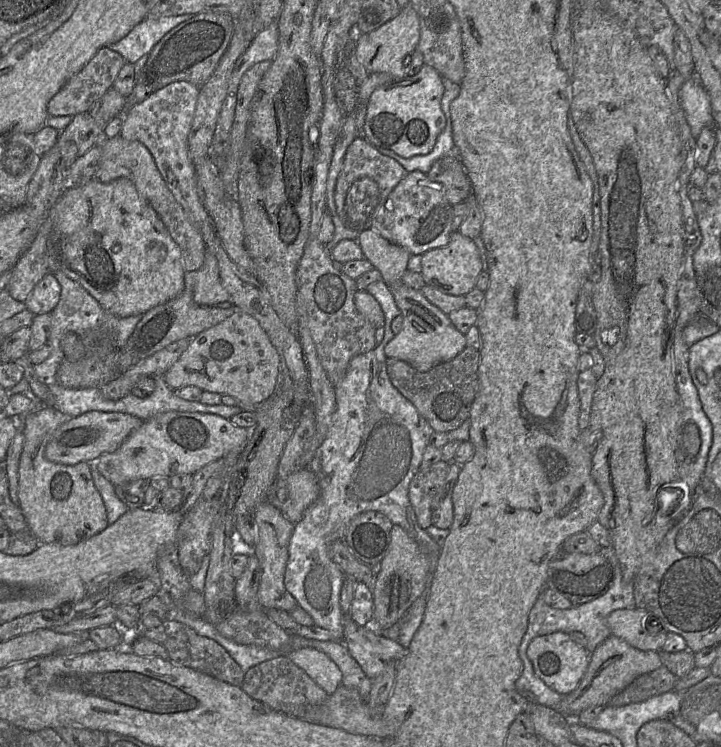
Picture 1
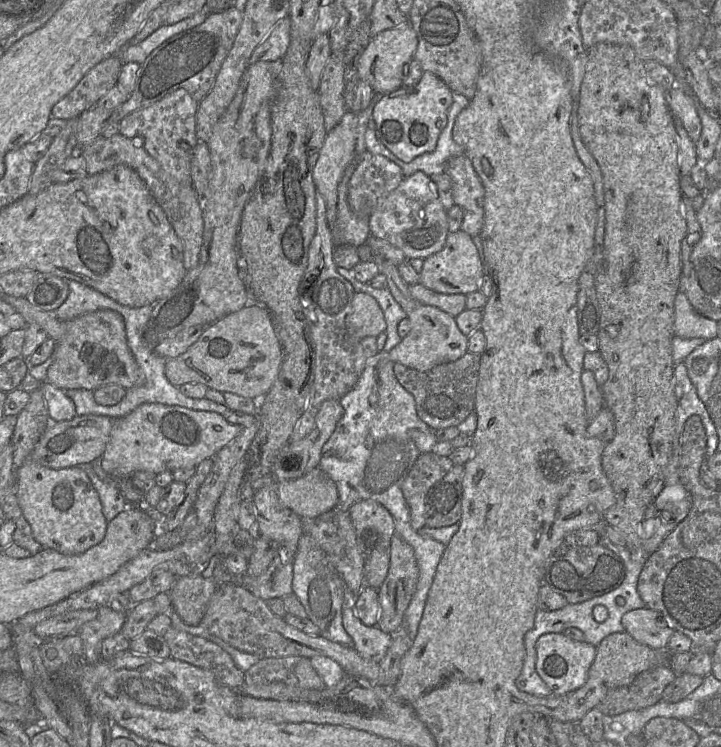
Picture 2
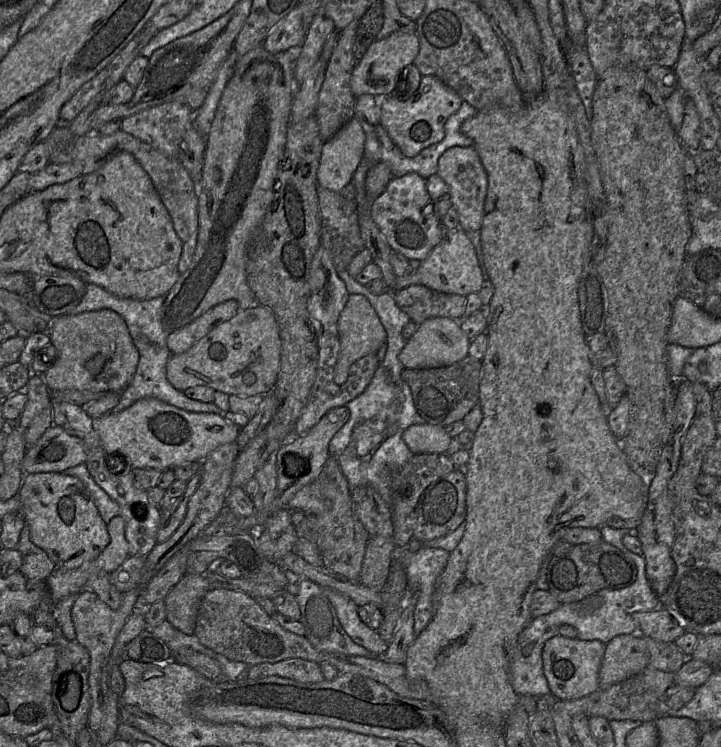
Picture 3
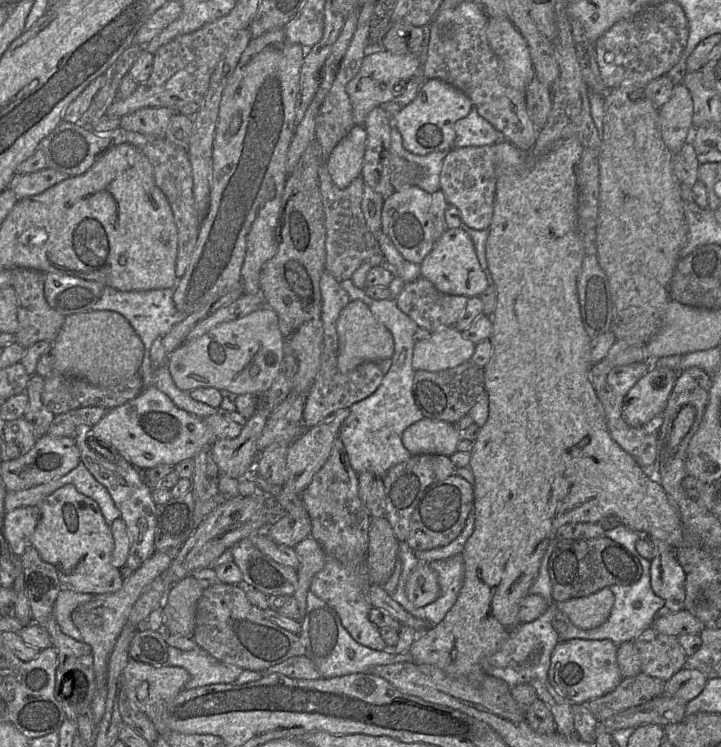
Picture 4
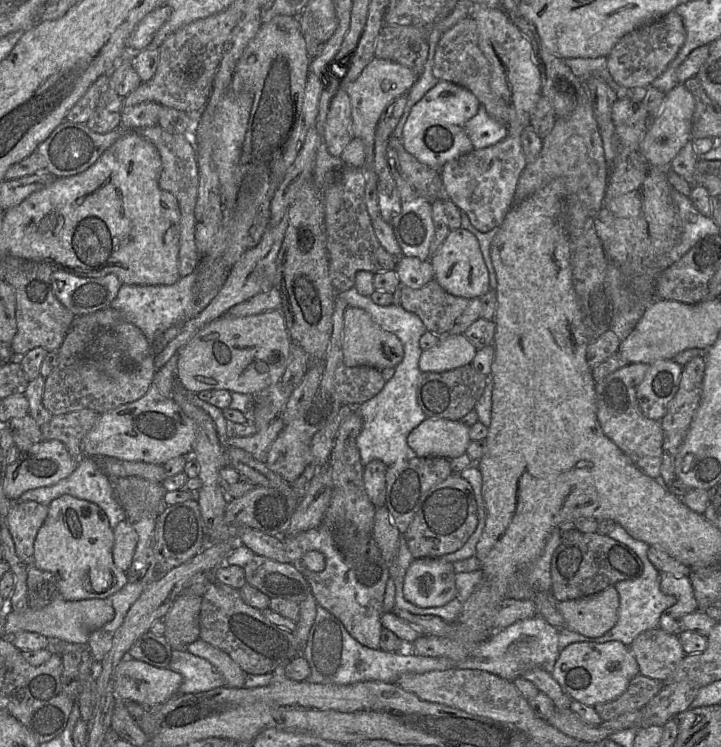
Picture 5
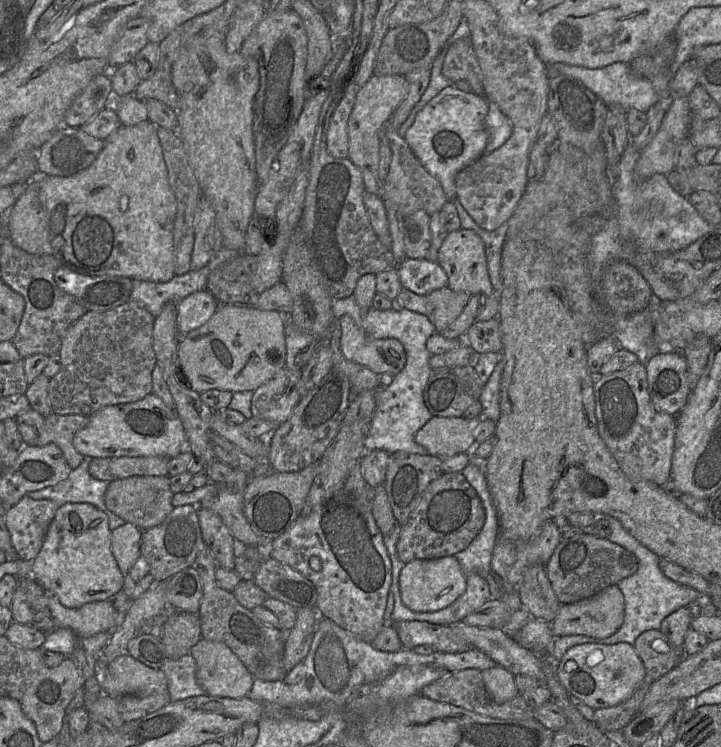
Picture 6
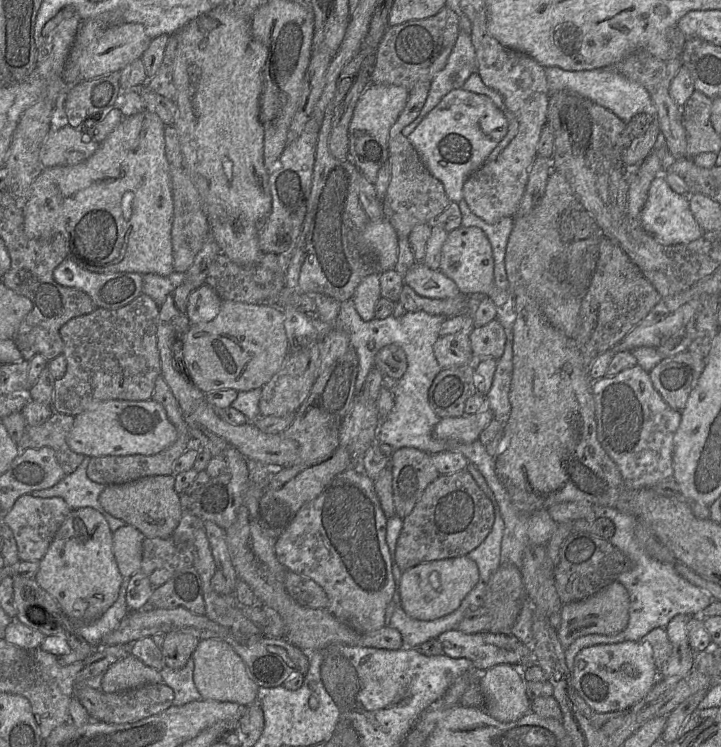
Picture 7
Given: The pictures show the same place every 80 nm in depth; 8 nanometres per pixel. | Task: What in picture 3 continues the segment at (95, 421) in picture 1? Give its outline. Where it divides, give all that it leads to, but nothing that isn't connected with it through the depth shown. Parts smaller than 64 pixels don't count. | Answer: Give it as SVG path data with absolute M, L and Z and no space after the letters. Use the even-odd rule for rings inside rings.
M52 425L32 446L22 460L23 475L40 472L64 472L86 462L83 441Z

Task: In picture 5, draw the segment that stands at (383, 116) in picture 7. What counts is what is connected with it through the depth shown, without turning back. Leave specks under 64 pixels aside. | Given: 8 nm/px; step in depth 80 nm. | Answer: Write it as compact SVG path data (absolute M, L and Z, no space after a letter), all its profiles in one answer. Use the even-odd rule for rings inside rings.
M374 57L347 89L351 102L352 133L354 137L361 139L365 147L365 163L362 168L365 175L364 201L371 219L380 216L378 180L373 169L375 131L386 108L399 96L406 95L415 80L412 70L405 65Z

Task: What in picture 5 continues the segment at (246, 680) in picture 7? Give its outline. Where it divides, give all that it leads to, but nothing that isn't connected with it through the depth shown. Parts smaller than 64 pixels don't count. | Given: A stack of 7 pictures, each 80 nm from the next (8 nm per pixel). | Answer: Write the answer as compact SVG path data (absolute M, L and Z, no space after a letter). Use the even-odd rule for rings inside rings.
M201 639L190 643L183 651L210 662L225 679L225 686L232 688L244 687L247 673L225 651Z

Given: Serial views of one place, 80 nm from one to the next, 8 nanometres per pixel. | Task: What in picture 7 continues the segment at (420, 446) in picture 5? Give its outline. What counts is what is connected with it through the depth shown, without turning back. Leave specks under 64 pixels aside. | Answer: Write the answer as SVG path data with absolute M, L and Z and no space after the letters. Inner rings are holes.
M484 407L475 414L463 414L460 417L444 417L434 428L434 435L438 439L471 443L479 438L482 430L495 418L493 412Z

